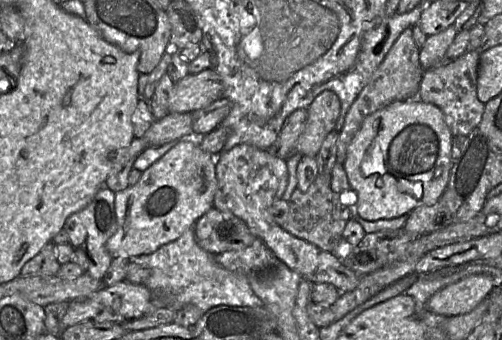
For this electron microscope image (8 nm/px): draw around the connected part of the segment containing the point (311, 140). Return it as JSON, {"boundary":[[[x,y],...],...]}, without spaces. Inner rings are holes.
{"boundary":[[[333,91],[320,93],[307,109],[306,126],[292,153],[316,157],[325,137],[335,129],[340,115],[340,100]]]}

